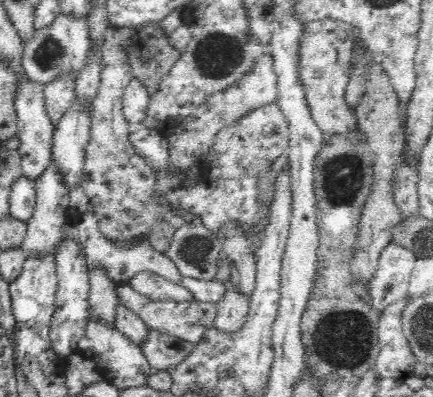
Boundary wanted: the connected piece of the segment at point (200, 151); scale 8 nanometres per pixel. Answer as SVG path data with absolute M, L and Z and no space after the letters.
M266 50L246 78L229 89L213 93L207 102L199 106L195 113L179 126L180 134L167 134L170 164L182 171L193 168L193 166L199 167L201 162L206 162L221 130L235 125L243 116L250 114L251 110L277 103L277 84L278 79L277 73L274 72L274 61L272 55Z

